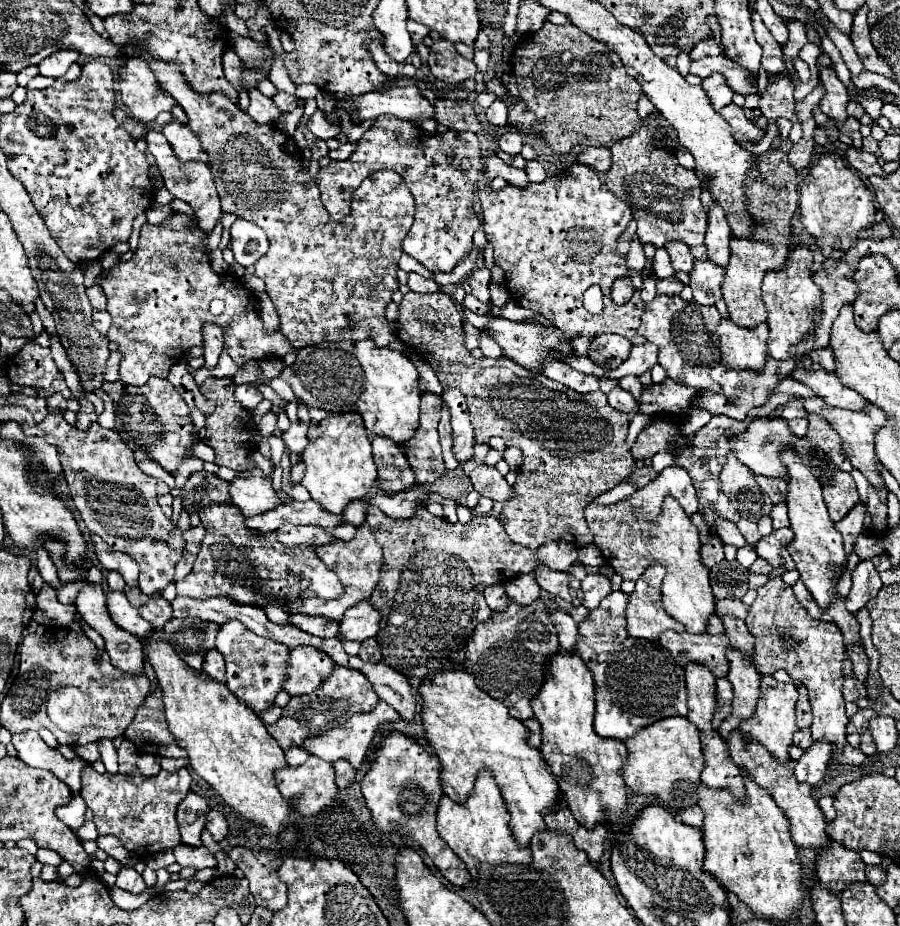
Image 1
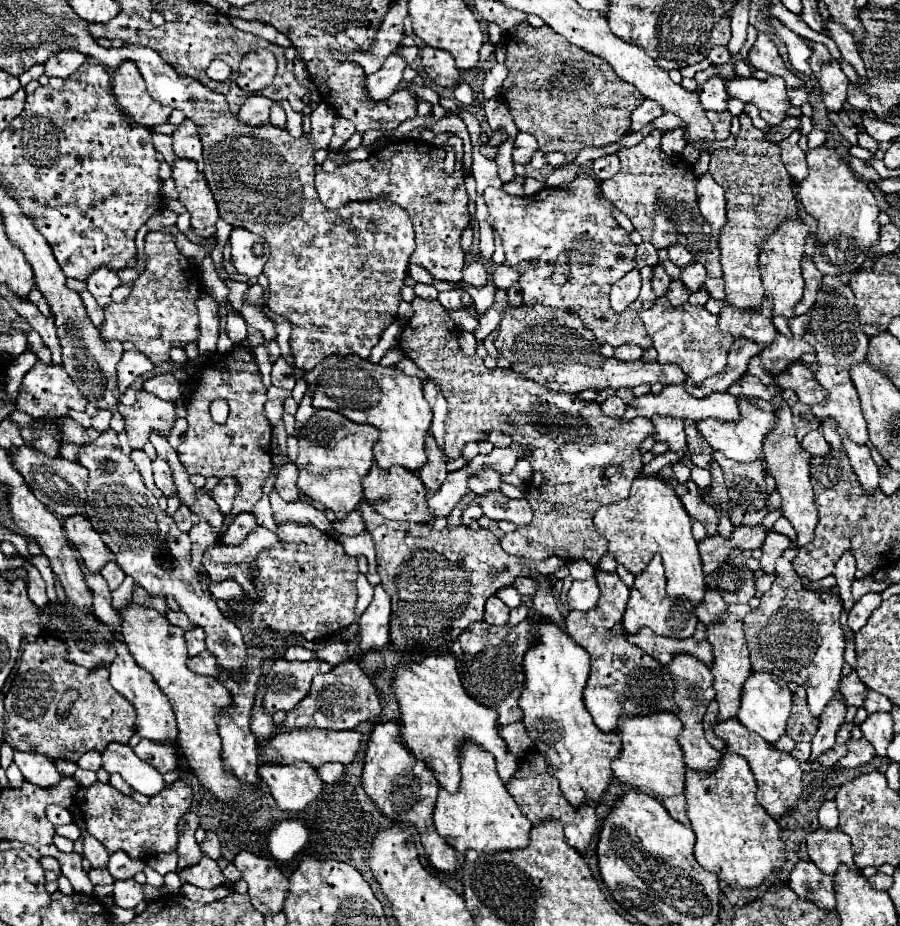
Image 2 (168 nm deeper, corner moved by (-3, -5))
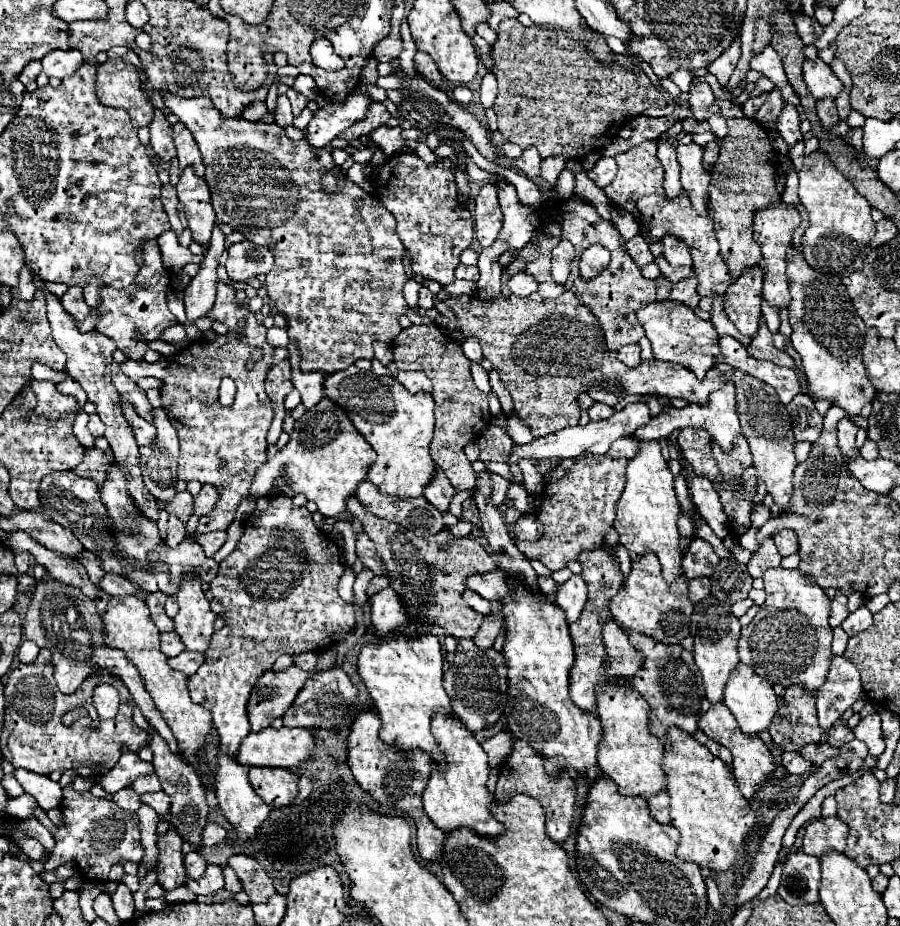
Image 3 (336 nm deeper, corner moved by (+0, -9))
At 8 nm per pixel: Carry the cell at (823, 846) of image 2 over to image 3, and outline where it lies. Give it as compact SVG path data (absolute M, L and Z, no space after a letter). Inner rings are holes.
M821 817L807 825L803 835L803 851L807 855L821 857L825 849L845 851L849 829L839 817Z

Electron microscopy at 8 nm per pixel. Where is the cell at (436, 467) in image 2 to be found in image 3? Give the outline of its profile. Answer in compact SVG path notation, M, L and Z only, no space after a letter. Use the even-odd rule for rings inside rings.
M437 469L433 481L425 487L423 497L425 497L435 509L439 509L441 513L445 513L445 511L449 511L449 503L451 503L451 499L455 497L455 493L457 493L457 491L453 489L453 485L451 485L449 479L445 477L445 473L443 473L441 469Z

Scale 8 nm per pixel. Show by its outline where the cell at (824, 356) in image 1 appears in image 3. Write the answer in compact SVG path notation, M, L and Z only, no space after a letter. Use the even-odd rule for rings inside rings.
M761 317L761 321L759 321L757 337L753 337L753 341L751 341L751 345L747 347L747 351L749 351L749 355L755 357L755 359L767 359L767 361L771 361L771 363L775 363L775 365L783 365L783 367L795 369L795 361L793 361L785 351L781 351L781 349L775 347L773 335L771 335L771 331L767 329L763 317Z

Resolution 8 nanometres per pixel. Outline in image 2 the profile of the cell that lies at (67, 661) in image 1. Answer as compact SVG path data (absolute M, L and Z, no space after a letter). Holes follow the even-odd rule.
M50 631L42 633L34 643L26 643L4 707L4 741L18 751L38 751L54 761L78 761L86 751L104 751L112 741L128 743L136 723L134 705L112 689L108 669L86 669L68 661L66 641ZM68 689L76 689L80 697L72 703L68 715L60 717L56 707Z

